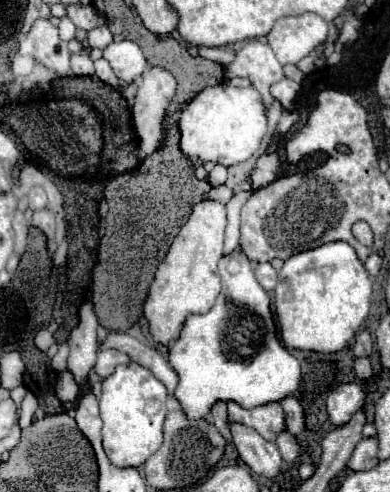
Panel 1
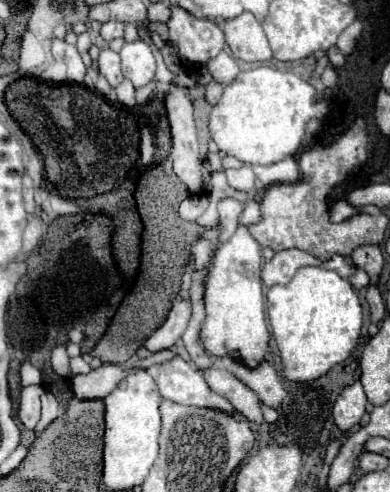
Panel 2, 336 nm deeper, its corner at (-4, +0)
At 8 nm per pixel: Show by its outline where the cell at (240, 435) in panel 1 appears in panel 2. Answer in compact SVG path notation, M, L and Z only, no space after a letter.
M174 358L162 364L150 366L148 374L154 378L160 394L172 402L202 406L202 408L216 408L216 410L234 414L232 404L226 398L212 392L204 376L182 358Z

